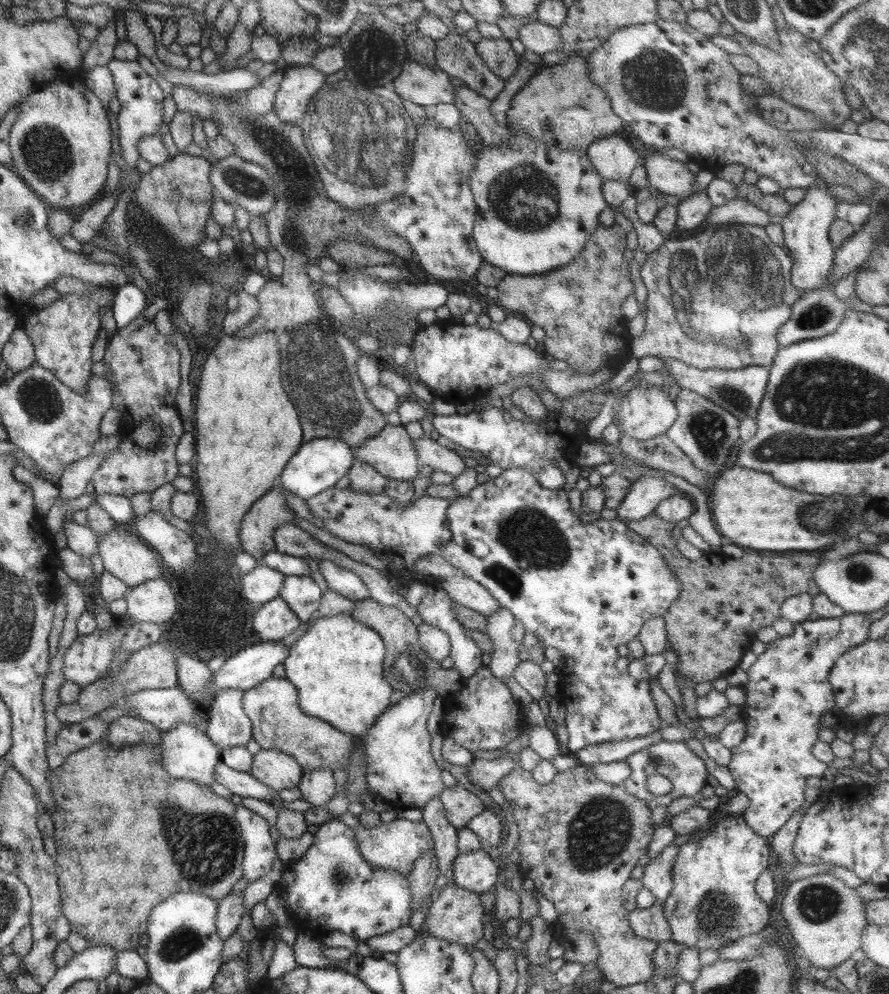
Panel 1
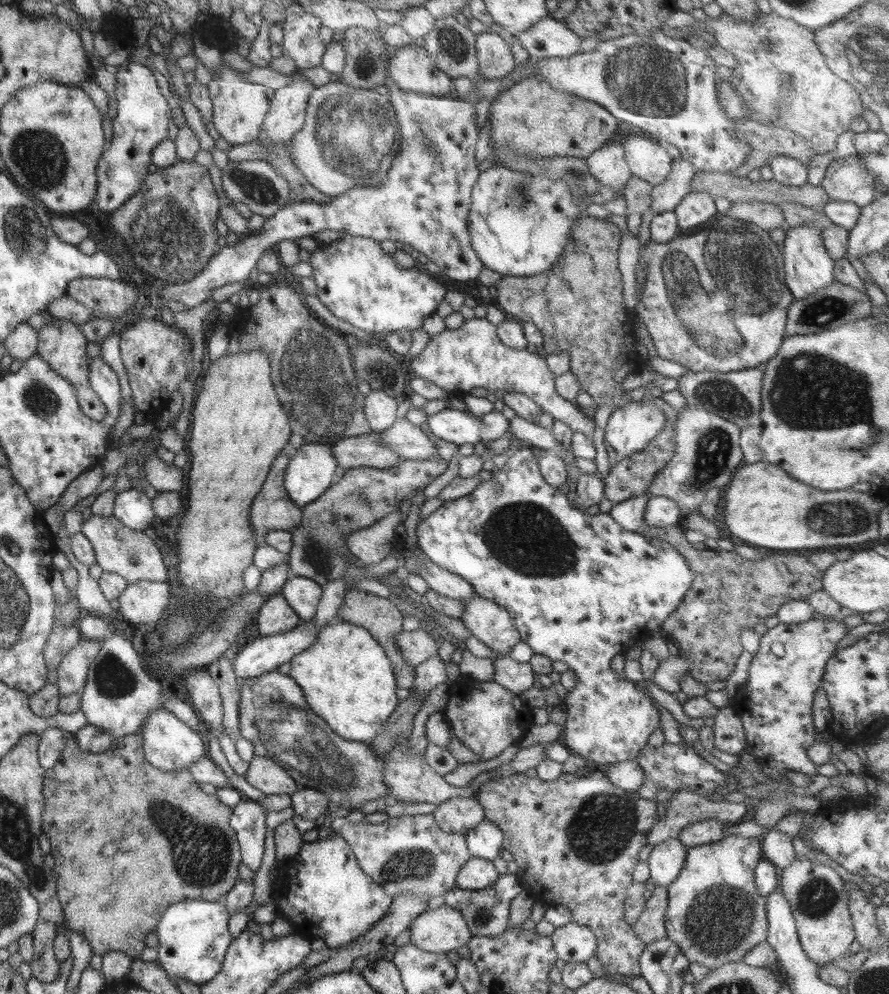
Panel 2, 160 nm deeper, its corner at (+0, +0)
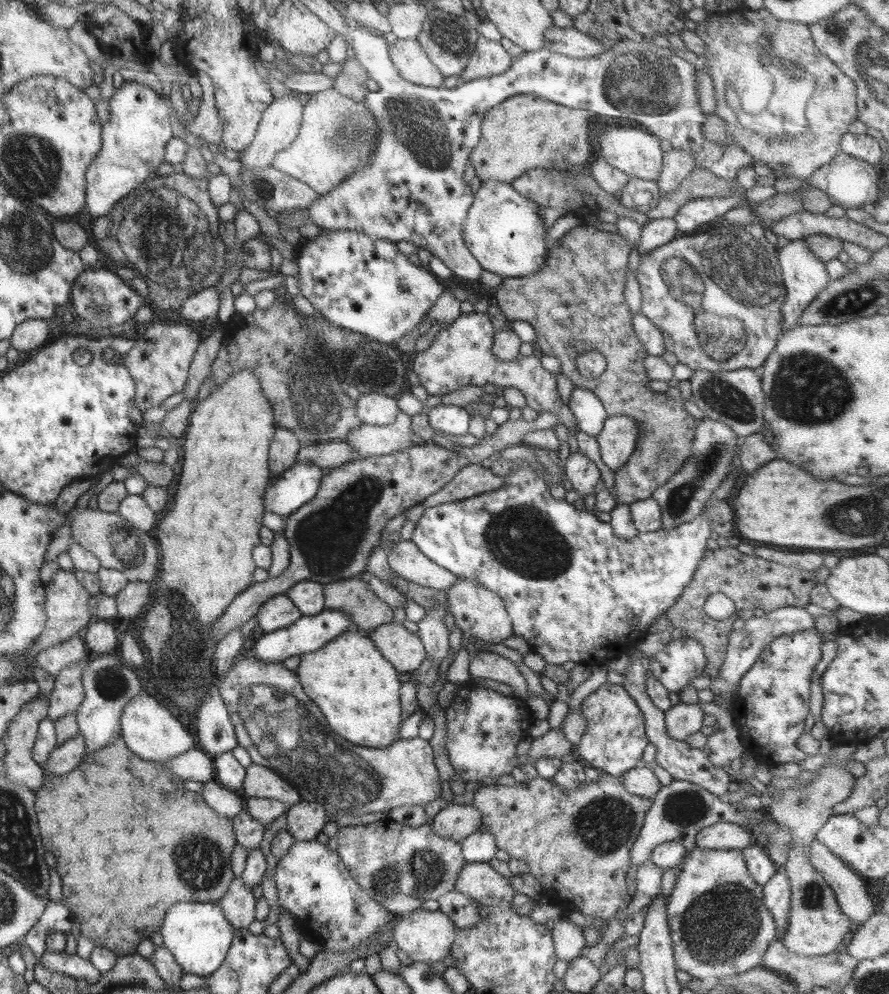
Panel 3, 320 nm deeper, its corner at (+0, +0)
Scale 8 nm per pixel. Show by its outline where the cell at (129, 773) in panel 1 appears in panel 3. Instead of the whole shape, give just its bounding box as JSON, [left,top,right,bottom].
[36,736,237,957]

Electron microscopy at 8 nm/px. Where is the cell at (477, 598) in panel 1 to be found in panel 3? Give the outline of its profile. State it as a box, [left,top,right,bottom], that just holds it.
[387,540,458,591]

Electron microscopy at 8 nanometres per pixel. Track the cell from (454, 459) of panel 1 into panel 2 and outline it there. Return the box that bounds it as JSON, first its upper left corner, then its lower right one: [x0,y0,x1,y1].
[381,418,438,460]

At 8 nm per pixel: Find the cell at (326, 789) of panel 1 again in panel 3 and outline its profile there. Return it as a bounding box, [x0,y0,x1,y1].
[286,800,329,841]

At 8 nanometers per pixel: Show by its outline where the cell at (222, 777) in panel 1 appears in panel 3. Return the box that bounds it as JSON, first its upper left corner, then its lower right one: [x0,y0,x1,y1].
[165,748,214,782]

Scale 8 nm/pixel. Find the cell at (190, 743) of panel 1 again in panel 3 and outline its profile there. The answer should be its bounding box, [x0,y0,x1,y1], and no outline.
[120,692,198,763]

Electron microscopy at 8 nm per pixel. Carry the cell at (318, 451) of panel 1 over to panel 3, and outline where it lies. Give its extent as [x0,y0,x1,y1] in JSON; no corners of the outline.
[263,462,324,518]

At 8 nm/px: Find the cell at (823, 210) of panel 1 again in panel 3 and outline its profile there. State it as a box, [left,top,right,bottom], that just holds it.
[777,239,831,331]

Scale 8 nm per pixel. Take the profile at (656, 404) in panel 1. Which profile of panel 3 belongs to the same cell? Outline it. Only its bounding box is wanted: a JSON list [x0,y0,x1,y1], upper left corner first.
[595,415,640,473]

